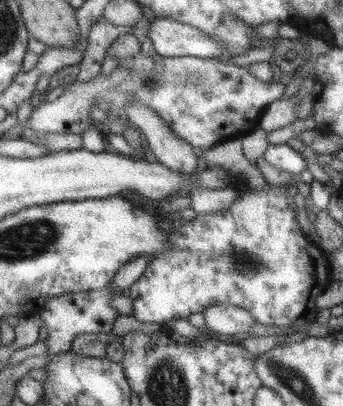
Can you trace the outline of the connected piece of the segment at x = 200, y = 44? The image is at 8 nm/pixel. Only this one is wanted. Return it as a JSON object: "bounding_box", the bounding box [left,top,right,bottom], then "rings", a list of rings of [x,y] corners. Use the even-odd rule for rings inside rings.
{"bounding_box":[148,18,224,58],"rings":[[[155,18],[148,29],[149,39],[157,54],[163,57],[213,58],[224,54],[222,43],[208,37],[200,29],[167,18]]]}

